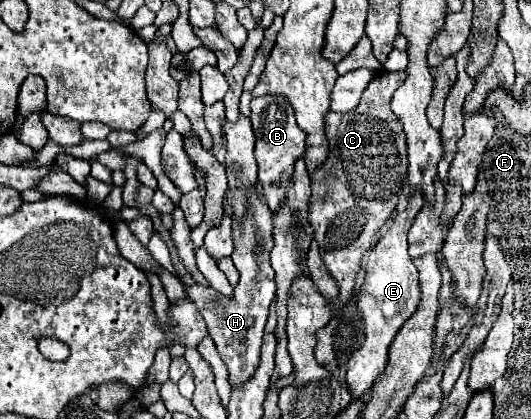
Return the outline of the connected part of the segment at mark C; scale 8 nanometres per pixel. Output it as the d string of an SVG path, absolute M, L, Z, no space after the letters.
M378 71L374 73L374 79L366 85L366 91L362 93L362 99L354 111L350 113L328 111L324 119L326 137L328 137L328 157L310 175L310 181L312 181L310 225L314 227L314 239L320 245L322 259L330 275L336 279L340 287L340 297L338 297L340 307L352 297L352 287L360 271L362 257L372 249L372 243L376 241L378 231L390 219L402 195L402 185L404 185L404 175L406 175L406 135L402 129L402 123L390 109L390 99L404 81L406 81L404 71L396 71L396 73Z

